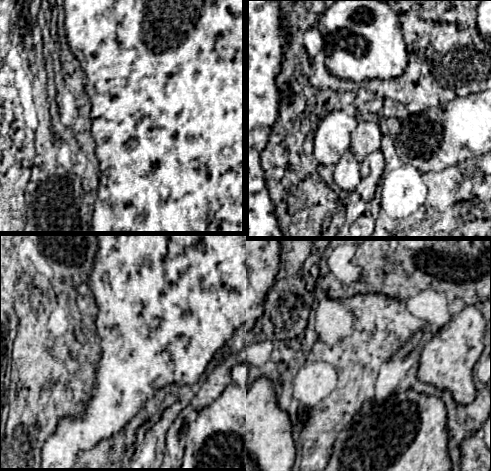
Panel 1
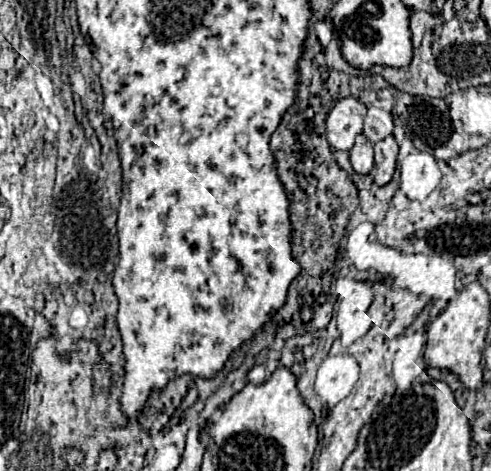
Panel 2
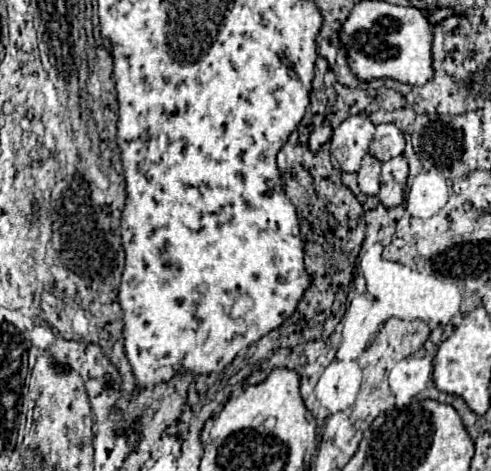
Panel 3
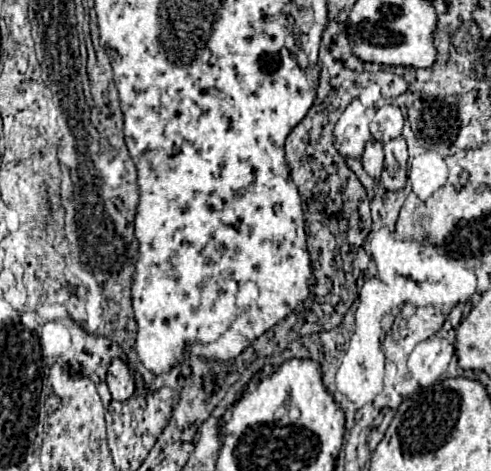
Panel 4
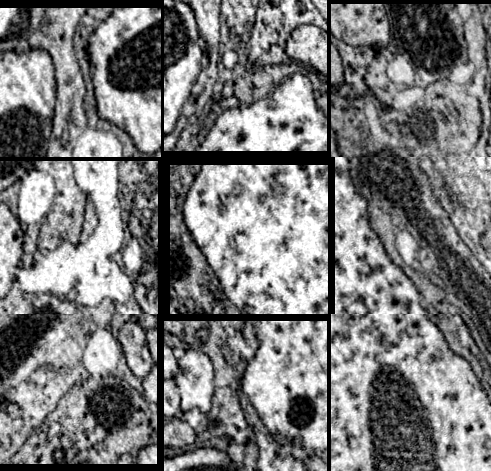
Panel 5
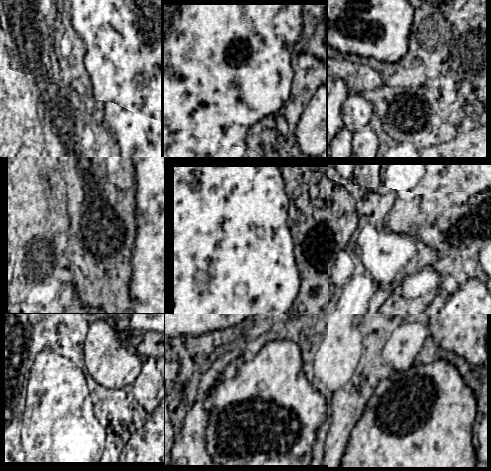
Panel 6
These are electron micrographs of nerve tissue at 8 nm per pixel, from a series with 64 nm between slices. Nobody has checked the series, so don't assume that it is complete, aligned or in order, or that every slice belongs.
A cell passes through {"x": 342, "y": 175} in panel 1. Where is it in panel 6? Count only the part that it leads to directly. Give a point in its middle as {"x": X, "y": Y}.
{"x": 342, "y": 146}

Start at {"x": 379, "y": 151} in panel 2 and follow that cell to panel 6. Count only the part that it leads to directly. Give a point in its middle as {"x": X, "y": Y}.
{"x": 367, "y": 177}

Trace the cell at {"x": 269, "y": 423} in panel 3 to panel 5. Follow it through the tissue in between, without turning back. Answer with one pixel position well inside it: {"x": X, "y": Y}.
{"x": 143, "y": 60}

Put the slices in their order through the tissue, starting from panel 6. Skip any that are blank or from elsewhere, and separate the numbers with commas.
6, 5, 4, 3, 2, 1

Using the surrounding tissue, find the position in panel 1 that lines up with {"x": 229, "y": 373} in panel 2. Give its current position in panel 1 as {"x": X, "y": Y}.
{"x": 211, "y": 374}

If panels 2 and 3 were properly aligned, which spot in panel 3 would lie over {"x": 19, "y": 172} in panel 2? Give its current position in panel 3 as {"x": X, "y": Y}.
{"x": 13, "y": 177}

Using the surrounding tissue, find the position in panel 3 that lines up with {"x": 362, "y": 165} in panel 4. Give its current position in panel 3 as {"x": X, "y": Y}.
{"x": 361, "y": 184}

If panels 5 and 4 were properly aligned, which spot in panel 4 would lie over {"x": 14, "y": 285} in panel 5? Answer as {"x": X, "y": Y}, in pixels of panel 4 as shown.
{"x": 483, "y": 287}

